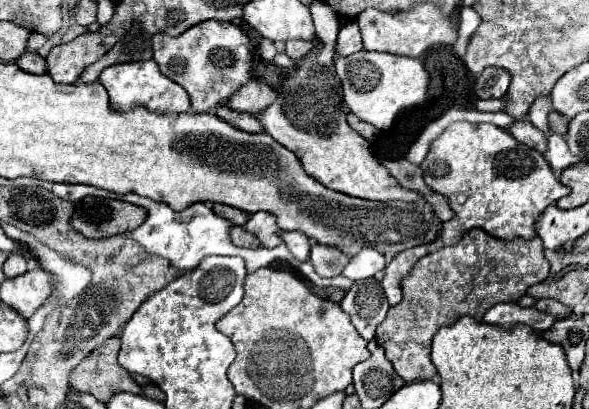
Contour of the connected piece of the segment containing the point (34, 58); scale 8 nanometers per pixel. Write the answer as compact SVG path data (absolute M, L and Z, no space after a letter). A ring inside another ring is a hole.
M23 52L23 56L17 60L17 66L25 72L31 72L31 74L45 74L47 72L47 64L37 52Z

